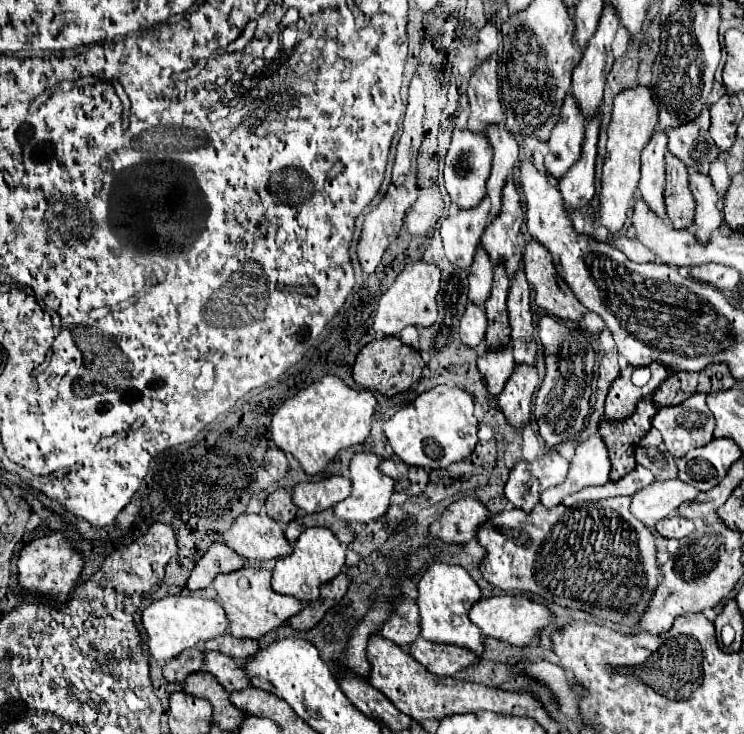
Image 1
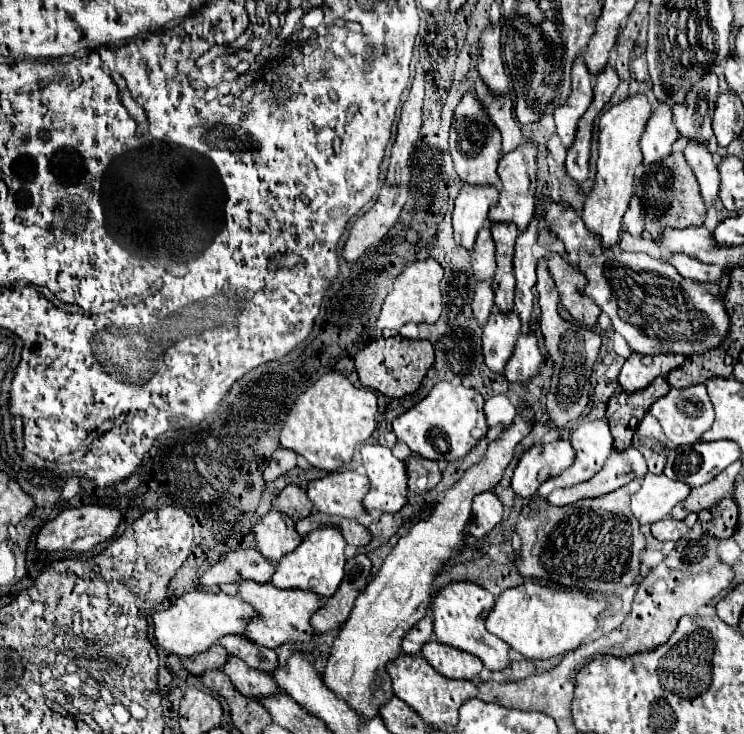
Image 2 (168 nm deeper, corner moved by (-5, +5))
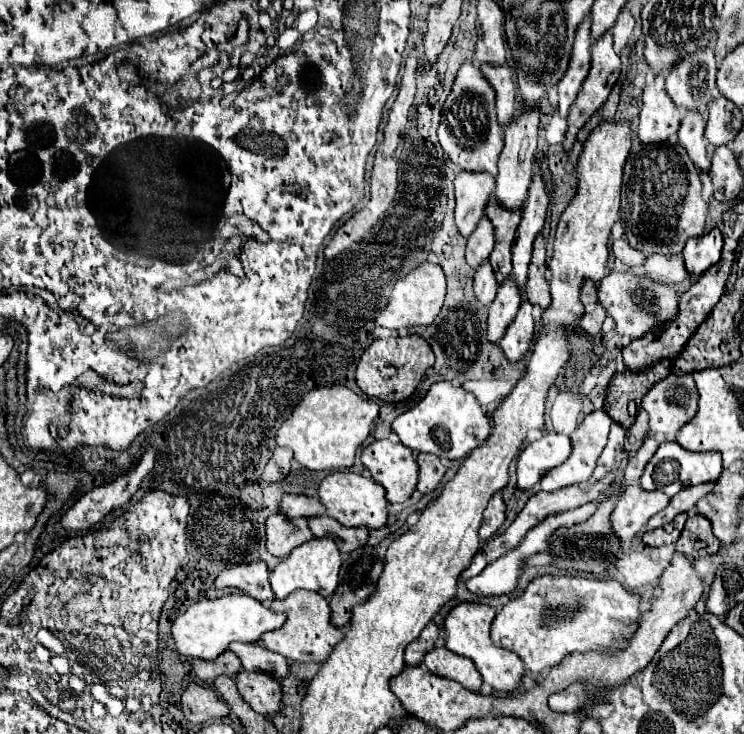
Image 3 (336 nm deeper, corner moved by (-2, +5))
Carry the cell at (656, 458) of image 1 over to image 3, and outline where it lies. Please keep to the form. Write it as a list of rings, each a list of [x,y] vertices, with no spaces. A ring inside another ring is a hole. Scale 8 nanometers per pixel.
[[[639,408],[637,412],[637,418],[633,422],[633,426],[627,430],[627,436],[625,436],[625,452],[627,456],[633,456],[635,454],[635,448],[639,448],[639,444],[643,442],[643,436],[649,432],[649,416],[643,408]]]

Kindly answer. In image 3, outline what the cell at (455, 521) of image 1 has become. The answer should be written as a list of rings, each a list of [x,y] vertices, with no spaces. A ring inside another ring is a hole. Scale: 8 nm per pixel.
[[[495,492],[495,496],[489,500],[485,512],[483,512],[483,524],[479,528],[479,536],[483,540],[489,540],[505,522],[505,502],[501,498],[501,492]]]

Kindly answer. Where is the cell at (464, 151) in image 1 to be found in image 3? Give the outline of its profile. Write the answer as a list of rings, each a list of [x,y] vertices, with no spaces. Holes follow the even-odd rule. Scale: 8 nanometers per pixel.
[[[463,62],[457,70],[451,94],[441,110],[437,136],[441,148],[449,152],[451,162],[455,162],[459,168],[497,176],[497,158],[503,150],[503,128],[495,114],[495,90],[473,62]]]

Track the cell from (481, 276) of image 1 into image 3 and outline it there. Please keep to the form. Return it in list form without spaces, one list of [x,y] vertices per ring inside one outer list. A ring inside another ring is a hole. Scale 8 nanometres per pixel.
[[[483,216],[477,224],[477,228],[471,232],[471,236],[467,238],[467,262],[469,266],[477,268],[479,264],[483,264],[491,250],[493,250],[493,224],[487,216]]]

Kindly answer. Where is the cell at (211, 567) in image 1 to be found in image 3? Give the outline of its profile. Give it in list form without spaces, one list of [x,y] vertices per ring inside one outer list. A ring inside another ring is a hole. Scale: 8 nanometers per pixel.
[[[253,562],[253,564],[245,564],[245,566],[227,568],[217,576],[215,586],[217,588],[227,588],[227,586],[239,588],[259,602],[271,602],[275,598],[271,592],[271,586],[269,586],[265,562]]]

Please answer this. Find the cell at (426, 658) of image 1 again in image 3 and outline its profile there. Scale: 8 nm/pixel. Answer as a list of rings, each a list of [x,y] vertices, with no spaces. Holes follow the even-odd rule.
[[[435,648],[425,656],[425,666],[429,672],[441,676],[441,678],[449,678],[459,682],[461,686],[465,686],[467,690],[477,692],[479,686],[483,684],[483,680],[479,680],[479,672],[475,672],[475,664],[469,662],[467,658],[455,656],[451,650],[447,648]]]

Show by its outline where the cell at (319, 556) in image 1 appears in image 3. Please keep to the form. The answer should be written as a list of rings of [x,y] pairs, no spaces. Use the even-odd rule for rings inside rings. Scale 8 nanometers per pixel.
[[[313,538],[297,546],[287,558],[283,558],[281,564],[269,572],[269,580],[277,600],[287,598],[297,588],[319,592],[329,600],[339,584],[339,568],[341,568],[341,554],[339,554],[339,548],[335,548],[335,542],[327,538]]]

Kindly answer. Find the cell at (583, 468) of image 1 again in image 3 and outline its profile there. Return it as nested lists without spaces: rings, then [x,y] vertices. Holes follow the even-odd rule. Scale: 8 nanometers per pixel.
[[[595,410],[591,414],[585,416],[585,420],[571,432],[571,444],[573,444],[573,450],[571,450],[571,456],[561,464],[561,466],[555,466],[551,468],[543,478],[541,478],[541,490],[545,492],[553,492],[553,490],[559,490],[559,488],[565,488],[567,484],[577,484],[577,482],[583,482],[583,480],[589,480],[593,468],[595,468],[595,462],[597,458],[601,456],[605,444],[607,444],[607,434],[609,434],[609,426],[611,426],[611,416],[605,412],[605,410]]]

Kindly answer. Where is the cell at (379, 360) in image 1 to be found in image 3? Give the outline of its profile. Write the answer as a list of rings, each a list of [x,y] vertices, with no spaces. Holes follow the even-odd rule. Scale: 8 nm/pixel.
[[[397,336],[387,340],[375,340],[361,356],[357,366],[357,386],[367,394],[369,398],[381,398],[385,402],[401,402],[407,400],[419,380],[423,378],[425,370],[431,368],[435,362],[431,346],[421,336]]]

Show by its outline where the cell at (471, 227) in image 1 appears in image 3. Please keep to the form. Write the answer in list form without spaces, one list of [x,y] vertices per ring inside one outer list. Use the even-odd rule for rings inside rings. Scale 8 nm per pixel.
[[[459,170],[455,176],[455,224],[467,238],[485,212],[485,204],[495,190],[495,178],[487,172]]]

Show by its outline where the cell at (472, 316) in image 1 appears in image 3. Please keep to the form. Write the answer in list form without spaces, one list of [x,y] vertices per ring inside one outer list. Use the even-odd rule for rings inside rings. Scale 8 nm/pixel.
[[[483,262],[477,270],[475,270],[475,296],[479,298],[481,304],[489,306],[491,300],[495,298],[497,294],[497,288],[499,288],[499,282],[495,280],[495,274],[493,274],[493,268],[489,262]]]

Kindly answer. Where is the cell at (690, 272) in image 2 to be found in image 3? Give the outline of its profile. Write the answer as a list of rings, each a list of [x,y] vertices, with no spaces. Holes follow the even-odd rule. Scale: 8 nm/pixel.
[[[647,256],[643,268],[645,268],[645,274],[651,276],[653,280],[659,280],[659,282],[683,282],[687,280],[687,270],[683,268],[683,256]]]

